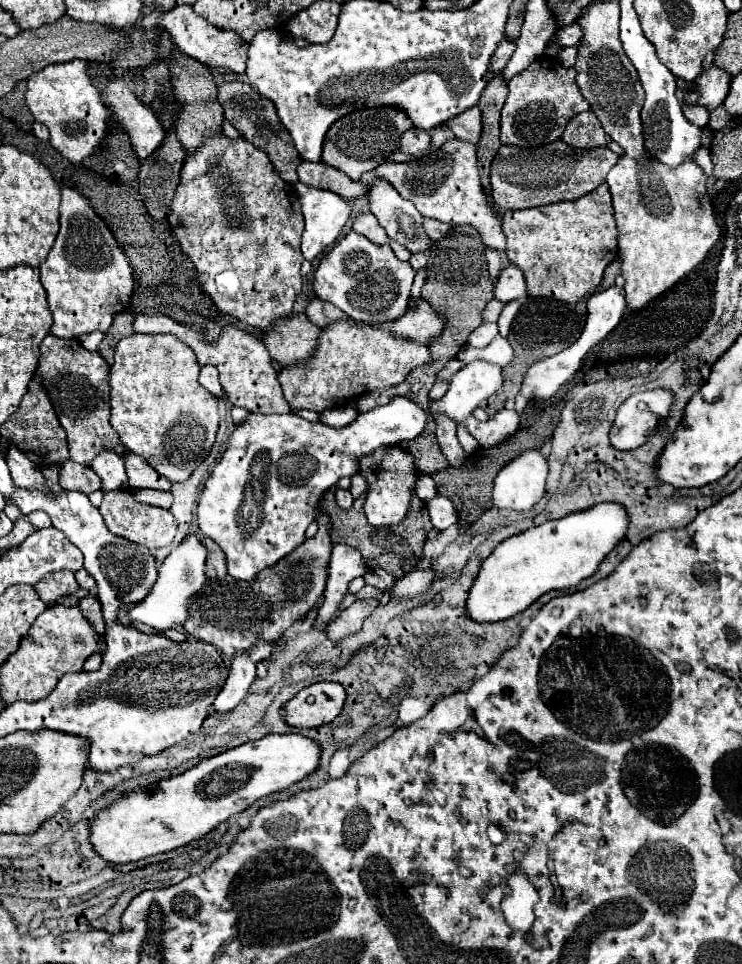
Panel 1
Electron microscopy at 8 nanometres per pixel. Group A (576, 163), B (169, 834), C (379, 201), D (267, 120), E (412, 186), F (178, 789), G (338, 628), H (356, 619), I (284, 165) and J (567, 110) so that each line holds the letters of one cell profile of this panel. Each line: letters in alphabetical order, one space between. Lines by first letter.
A
B F
C
D I
E
G H
J

